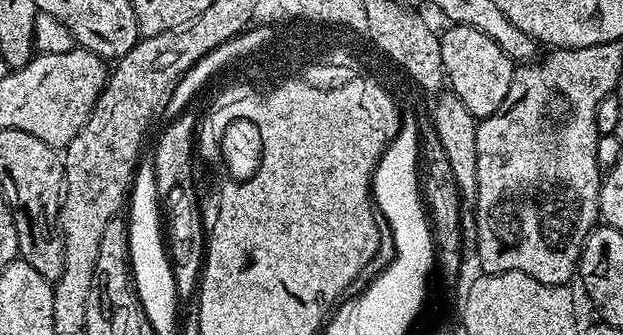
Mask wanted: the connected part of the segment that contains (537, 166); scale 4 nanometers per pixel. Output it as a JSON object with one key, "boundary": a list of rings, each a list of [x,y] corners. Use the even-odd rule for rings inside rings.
{"boundary":[[[567,50],[567,51],[564,51],[564,52],[563,52],[563,53],[562,53],[562,56],[563,56],[563,61],[559,61],[559,60],[547,60],[547,61],[545,61],[545,62],[544,62],[544,64],[537,64],[537,63],[538,63],[538,62],[531,62],[531,63],[528,63],[528,64],[527,64],[527,65],[526,65],[526,66],[519,66],[519,67],[516,67],[516,70],[515,70],[515,77],[514,77],[514,78],[512,78],[512,79],[511,79],[511,85],[510,85],[510,86],[509,86],[509,94],[505,94],[505,102],[501,102],[501,106],[500,106],[500,107],[499,107],[499,109],[497,109],[497,111],[495,111],[495,112],[494,112],[494,114],[492,114],[492,115],[491,115],[491,116],[489,116],[489,117],[486,117],[486,118],[483,118],[483,119],[480,119],[480,120],[479,120],[479,121],[478,121],[478,124],[477,124],[477,127],[476,127],[476,134],[477,134],[477,150],[478,150],[478,151],[479,151],[479,153],[478,153],[478,154],[477,154],[477,194],[476,194],[476,195],[475,195],[475,203],[474,203],[474,205],[473,205],[473,211],[475,211],[475,248],[476,248],[476,250],[477,250],[477,251],[479,251],[479,264],[480,264],[480,266],[481,266],[481,267],[483,267],[483,268],[480,268],[480,269],[482,269],[482,271],[483,271],[483,272],[484,272],[484,273],[487,273],[487,274],[494,274],[494,273],[496,273],[496,272],[520,272],[520,273],[521,273],[521,274],[529,274],[529,278],[537,278],[537,282],[541,282],[541,283],[542,283],[542,284],[557,284],[557,285],[560,285],[560,286],[563,286],[563,285],[566,285],[566,284],[567,284],[567,283],[568,283],[568,281],[567,281],[567,279],[569,279],[569,278],[570,278],[570,276],[571,276],[571,279],[572,279],[572,277],[574,277],[574,276],[575,276],[575,275],[576,275],[576,272],[577,272],[577,269],[578,269],[578,267],[579,267],[579,255],[580,255],[580,254],[581,254],[581,250],[582,250],[582,249],[583,249],[583,241],[584,241],[584,240],[586,240],[586,238],[587,238],[587,235],[588,235],[588,234],[590,234],[590,232],[591,232],[591,230],[592,230],[592,228],[594,228],[594,227],[596,227],[596,224],[597,224],[597,221],[598,221],[598,220],[599,220],[599,219],[600,219],[600,214],[599,214],[599,186],[600,186],[600,183],[601,183],[601,168],[600,168],[600,172],[599,172],[599,154],[598,154],[598,150],[599,150],[599,140],[601,140],[601,133],[599,133],[599,131],[598,131],[598,130],[597,130],[597,126],[596,126],[596,125],[594,125],[594,124],[592,124],[592,122],[590,122],[590,121],[588,121],[588,122],[586,122],[586,125],[585,125],[585,126],[584,126],[584,124],[583,124],[583,120],[575,120],[575,108],[571,108],[571,102],[575,102],[575,96],[576,96],[576,94],[577,94],[577,93],[576,93],[576,92],[574,92],[574,91],[573,91],[573,90],[572,90],[572,88],[571,88],[571,87],[573,87],[573,85],[575,85],[575,78],[591,78],[591,75],[590,75],[590,74],[589,74],[589,70],[588,70],[588,69],[587,69],[587,67],[588,67],[588,66],[589,66],[589,62],[590,62],[590,61],[591,61],[591,59],[590,59],[590,58],[589,58],[589,53],[588,53],[588,52],[575,52],[575,51],[573,51],[573,50]],[[558,72],[559,72],[559,73],[560,73],[560,74],[561,74],[561,75],[562,75],[562,77],[563,77],[563,79],[564,79],[564,80],[563,80],[563,82],[562,82],[562,83],[561,83],[561,84],[562,84],[562,87],[565,87],[565,88],[567,88],[567,89],[568,89],[568,91],[569,91],[569,93],[570,93],[570,96],[568,96],[568,99],[569,99],[569,101],[571,101],[571,102],[570,102],[570,103],[569,103],[569,104],[558,104],[558,106],[559,106],[559,112],[555,112],[555,120],[559,120],[559,124],[555,124],[555,132],[559,132],[559,136],[551,136],[551,124],[531,124],[531,116],[535,116],[535,92],[539,92],[539,88],[535,88],[535,84],[539,84],[539,80],[543,80],[543,85],[544,85],[544,86],[545,86],[545,85],[546,85],[546,84],[557,84],[557,83],[556,83],[556,82],[554,82],[554,81],[553,81],[553,80],[552,80],[552,79],[547,79],[547,76],[555,76],[555,75],[556,75],[556,74],[558,74]]]}

